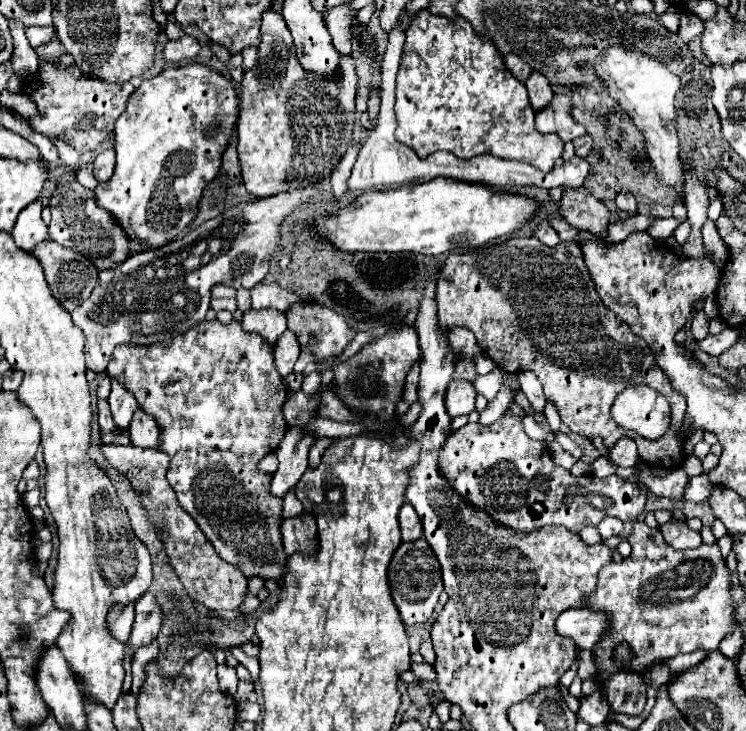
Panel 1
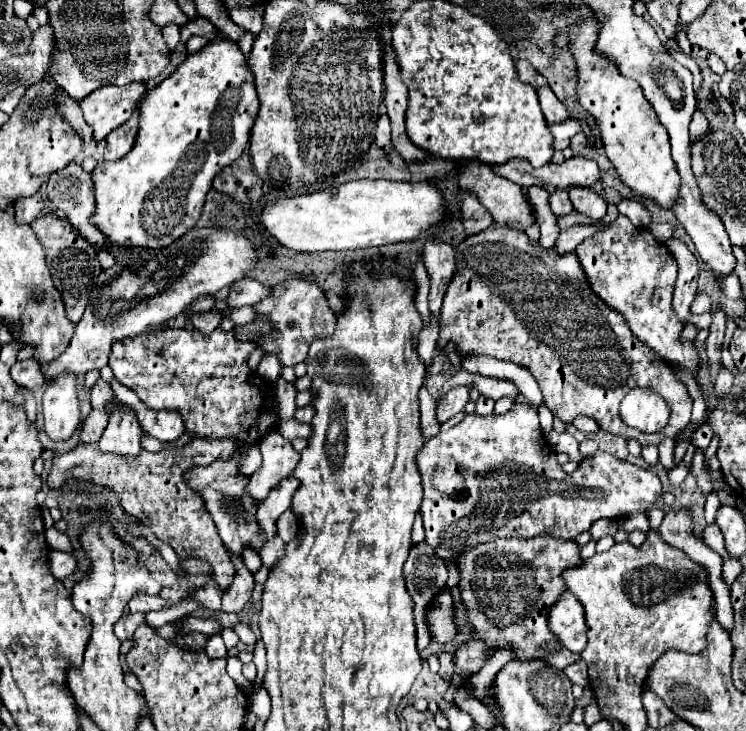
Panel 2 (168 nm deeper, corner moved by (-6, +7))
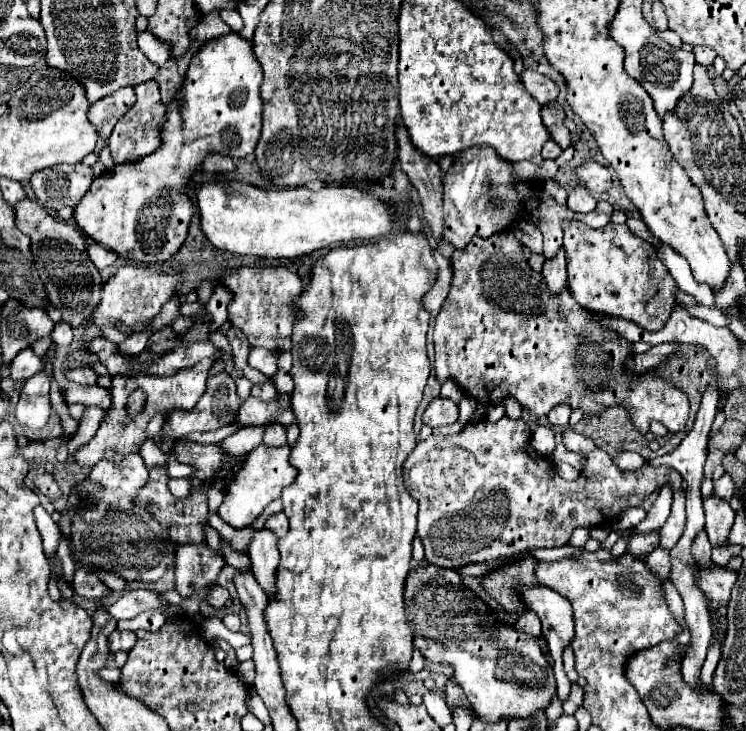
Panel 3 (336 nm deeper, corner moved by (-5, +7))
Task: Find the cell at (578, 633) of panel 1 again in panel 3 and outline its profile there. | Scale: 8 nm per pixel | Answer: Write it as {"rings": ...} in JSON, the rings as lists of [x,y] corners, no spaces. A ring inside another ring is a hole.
{"rings":[[[519,581],[519,583],[515,585],[515,589],[517,589],[519,597],[525,601],[527,609],[535,611],[535,613],[539,615],[539,619],[541,619],[543,637],[545,637],[545,641],[547,641],[547,647],[549,647],[549,651],[551,651],[551,656],[555,659],[552,669],[557,684],[557,695],[561,703],[563,703],[569,696],[572,685],[564,671],[562,659],[565,645],[569,645],[569,643],[571,643],[571,637],[575,635],[573,619],[571,619],[571,605],[567,605],[567,599],[565,599],[565,597],[561,597],[559,593],[555,593],[553,589],[547,589],[547,587],[543,587],[543,585],[525,585],[525,583]]]}

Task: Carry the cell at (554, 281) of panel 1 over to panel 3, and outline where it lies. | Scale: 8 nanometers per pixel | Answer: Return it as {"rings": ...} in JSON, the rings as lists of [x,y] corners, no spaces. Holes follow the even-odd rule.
{"rings":[[[497,233],[495,237],[489,237],[489,239],[481,239],[481,237],[473,237],[471,239],[471,243],[467,245],[467,249],[463,249],[463,251],[455,251],[453,253],[453,257],[451,257],[451,265],[453,265],[453,283],[451,283],[451,291],[449,291],[449,295],[447,295],[447,299],[445,299],[445,303],[443,303],[443,307],[441,307],[441,311],[439,311],[439,315],[437,315],[437,321],[435,321],[435,331],[433,331],[433,341],[435,341],[435,369],[433,369],[433,373],[435,373],[435,377],[441,381],[441,383],[445,383],[447,379],[453,379],[469,397],[473,397],[475,401],[477,401],[477,405],[483,405],[483,407],[493,407],[493,405],[497,405],[497,403],[501,403],[503,399],[507,399],[507,397],[515,397],[519,403],[521,403],[521,407],[525,407],[527,411],[531,411],[531,415],[537,415],[537,417],[547,417],[547,413],[551,411],[551,407],[555,407],[555,405],[561,405],[561,403],[567,403],[567,405],[571,405],[573,409],[575,407],[581,407],[585,413],[601,413],[603,409],[607,409],[607,407],[611,407],[611,405],[623,405],[623,407],[627,407],[629,411],[631,411],[631,417],[633,417],[633,425],[645,435],[647,431],[649,431],[649,423],[653,421],[653,419],[657,419],[657,421],[661,421],[665,427],[667,427],[667,431],[671,431],[671,433],[677,433],[677,431],[683,431],[685,429],[685,423],[687,423],[687,417],[689,417],[689,399],[687,399],[687,395],[683,393],[683,391],[679,391],[677,387],[671,387],[671,385],[667,385],[663,379],[659,379],[657,375],[625,375],[625,361],[629,359],[629,357],[633,357],[633,353],[631,353],[631,343],[627,343],[627,341],[623,341],[623,339],[619,339],[619,335],[617,333],[611,333],[609,329],[603,329],[603,325],[599,325],[599,321],[595,321],[595,315],[593,317],[585,317],[587,313],[591,313],[591,311],[587,311],[587,309],[581,309],[581,305],[569,295],[569,289],[565,287],[563,289],[563,293],[559,295],[559,297],[553,297],[549,291],[547,291],[547,285],[545,285],[545,279],[543,279],[543,275],[541,273],[535,273],[531,267],[529,267],[529,263],[525,261],[525,255],[523,255],[523,245],[515,239],[515,235],[513,233]]]}

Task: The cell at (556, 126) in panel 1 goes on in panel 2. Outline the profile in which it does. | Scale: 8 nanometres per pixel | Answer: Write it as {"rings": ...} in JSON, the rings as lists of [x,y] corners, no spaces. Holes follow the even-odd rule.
{"rings":[[[566,119],[566,121],[560,121],[560,123],[552,123],[550,125],[550,131],[554,135],[554,147],[556,149],[566,149],[570,147],[570,139],[582,131],[582,125],[580,121],[576,119]]]}

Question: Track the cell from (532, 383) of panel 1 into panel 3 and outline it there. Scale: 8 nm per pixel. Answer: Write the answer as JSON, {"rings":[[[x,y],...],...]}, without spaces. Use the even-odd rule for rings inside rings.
{"rings":[[[539,425],[535,429],[533,437],[531,437],[531,443],[533,443],[533,449],[539,455],[543,455],[543,457],[551,455],[553,449],[555,449],[555,433],[553,433],[553,429],[551,427],[545,427],[545,425]]]}

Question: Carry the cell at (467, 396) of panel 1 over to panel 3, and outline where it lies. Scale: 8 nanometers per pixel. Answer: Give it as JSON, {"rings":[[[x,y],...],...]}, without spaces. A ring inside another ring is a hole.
{"rings":[[[433,399],[429,403],[429,407],[423,413],[423,423],[429,427],[443,427],[443,425],[451,425],[459,419],[459,409],[451,399]]]}

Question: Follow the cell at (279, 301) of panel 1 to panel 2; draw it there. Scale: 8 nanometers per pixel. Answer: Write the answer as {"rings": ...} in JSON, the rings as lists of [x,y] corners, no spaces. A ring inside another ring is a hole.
{"rings":[[[244,279],[244,281],[236,281],[230,287],[230,297],[228,297],[228,305],[230,307],[244,307],[244,305],[256,305],[260,303],[264,297],[268,297],[272,293],[272,287],[256,281],[256,279]]]}

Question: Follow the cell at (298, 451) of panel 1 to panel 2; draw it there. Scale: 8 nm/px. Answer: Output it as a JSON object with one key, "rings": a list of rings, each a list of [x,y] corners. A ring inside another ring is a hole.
{"rings":[[[296,477],[282,479],[258,507],[260,527],[266,531],[266,541],[276,533],[276,519],[292,505],[292,493],[300,487]]]}

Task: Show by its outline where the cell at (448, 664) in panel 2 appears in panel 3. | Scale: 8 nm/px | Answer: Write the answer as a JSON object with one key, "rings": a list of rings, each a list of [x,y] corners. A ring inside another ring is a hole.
{"rings":[[[453,679],[447,683],[447,705],[449,707],[459,707],[459,705],[465,705],[465,707],[471,707],[471,703],[467,701],[467,697],[463,697],[463,689],[459,689],[459,685],[453,683]]]}

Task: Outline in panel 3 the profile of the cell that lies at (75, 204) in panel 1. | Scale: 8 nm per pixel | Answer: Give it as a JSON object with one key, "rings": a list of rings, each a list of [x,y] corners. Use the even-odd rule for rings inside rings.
{"rings":[[[61,163],[33,173],[29,183],[37,197],[37,203],[45,209],[57,211],[65,205],[75,207],[81,201],[81,197],[93,183],[93,169],[83,163]]]}

